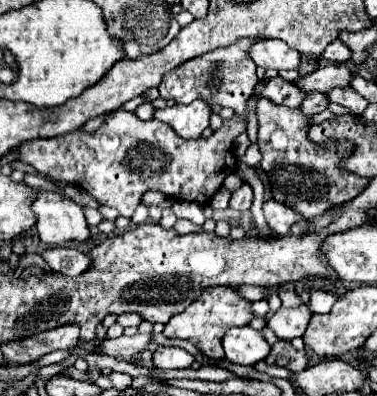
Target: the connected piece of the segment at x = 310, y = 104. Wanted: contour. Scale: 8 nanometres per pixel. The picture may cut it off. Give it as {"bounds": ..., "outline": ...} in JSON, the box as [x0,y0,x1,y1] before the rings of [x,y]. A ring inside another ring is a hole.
{"bounds":[300,93,330,117],"outline":[[[308,93],[300,109],[304,111],[304,115],[312,117],[316,113],[322,113],[328,105],[330,105],[330,101],[328,101],[328,97],[324,93]]]}

